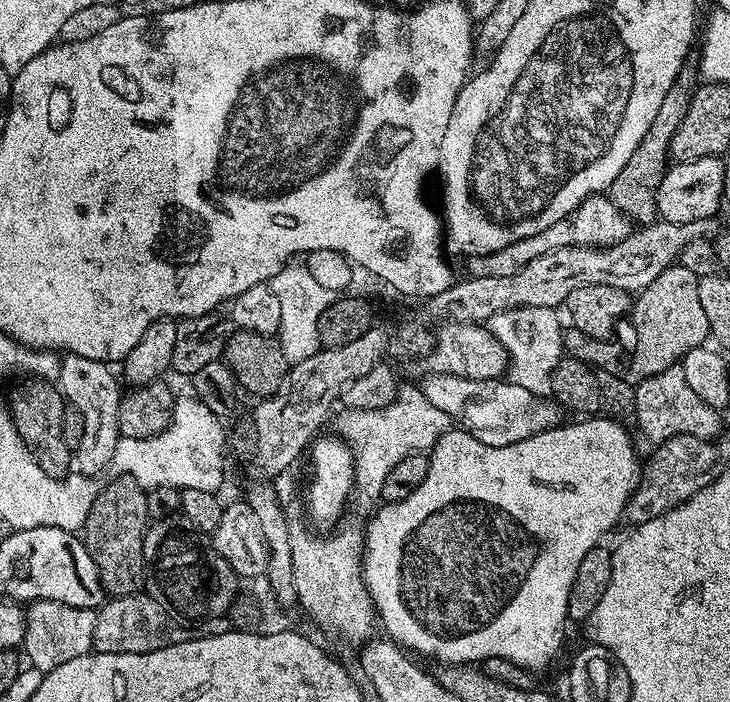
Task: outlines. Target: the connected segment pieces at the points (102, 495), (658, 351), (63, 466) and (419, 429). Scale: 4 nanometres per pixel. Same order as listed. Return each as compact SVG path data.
M124 474L101 487L90 506L82 539L100 571L100 581L109 597L134 596L144 585L144 538L150 524L146 490L131 475Z
M677 262L640 291L630 309L630 321L636 327L636 349L632 352L632 361L624 369L612 364L611 354L604 349L607 348L605 341L590 338L582 334L582 330L571 326L563 329L563 351L615 376L622 372L626 383L633 386L662 374L662 370L679 365L690 350L701 347L709 339L706 314L698 298L699 281L700 277L694 274L694 270L686 270L683 264Z
M28 378L12 392L10 411L12 421L27 448L32 450L32 457L46 470L46 474L63 477L69 471L74 460L73 449L66 446L62 439L62 414L66 401L57 385L43 378Z
M401 387L396 400L390 406L378 410L358 410L344 408L336 420L335 435L347 444L352 451L352 461L356 463L355 495L364 500L380 500L382 482L386 482L386 474L415 452L427 453L437 442L443 432L448 431L450 421L438 406L430 406L426 402L423 391L419 387Z

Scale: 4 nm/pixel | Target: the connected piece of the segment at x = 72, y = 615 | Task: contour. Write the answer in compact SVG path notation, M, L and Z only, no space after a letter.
M34 600L34 601L31 601L31 603L29 603L27 605L27 608L26 608L26 634L24 635L24 642L23 642L23 645L22 645L23 655L26 657L26 660L27 660L27 656L26 655L28 655L29 662L33 664L33 666L31 665L31 667L33 669L35 669L35 671L37 673L40 673L40 674L49 672L50 670L54 670L58 666L62 666L62 662L70 662L70 658L78 658L79 656L87 656L87 655L89 655L89 653L91 653L93 651L92 643L94 642L94 622L95 621L96 621L96 612L93 611L93 609L90 609L90 608L79 608L78 606L66 606L62 602L54 602L53 600Z

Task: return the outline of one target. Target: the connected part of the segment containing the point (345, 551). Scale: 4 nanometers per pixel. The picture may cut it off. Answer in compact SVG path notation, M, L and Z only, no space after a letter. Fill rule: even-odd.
M308 532L293 533L292 565L297 573L297 601L308 612L309 616L320 625L330 628L357 644L367 643L374 635L374 626L378 620L369 591L366 590L363 575L363 535L330 536L320 538Z

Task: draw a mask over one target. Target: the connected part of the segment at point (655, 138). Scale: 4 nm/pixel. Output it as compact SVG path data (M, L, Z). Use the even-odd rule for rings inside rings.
M685 66L678 74L678 78L670 90L666 90L666 98L662 98L662 107L658 115L651 123L646 137L638 144L638 149L630 156L628 162L618 177L614 180L608 191L609 199L626 215L633 223L640 226L655 223L659 217L657 210L657 188L661 184L664 173L670 162L670 146L674 132L678 130L686 112L690 106L693 91L698 84L698 72L695 67Z

